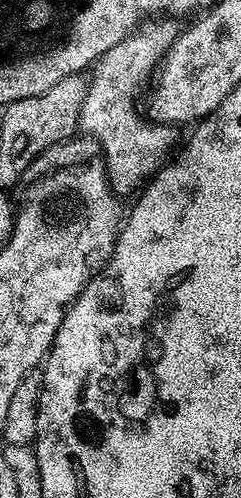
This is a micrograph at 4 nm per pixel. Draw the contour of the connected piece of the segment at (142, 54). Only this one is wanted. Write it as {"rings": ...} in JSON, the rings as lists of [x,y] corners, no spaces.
{"rings":[[[167,27],[137,28],[92,67],[93,79],[88,79],[85,98],[81,101],[79,126],[101,145],[101,154],[105,158],[103,169],[114,195],[136,195],[161,169],[164,154],[173,146],[173,134],[169,131],[172,129],[168,125],[154,124],[142,111],[142,115],[137,111],[137,97],[148,82],[150,85],[170,45],[171,33]]]}

